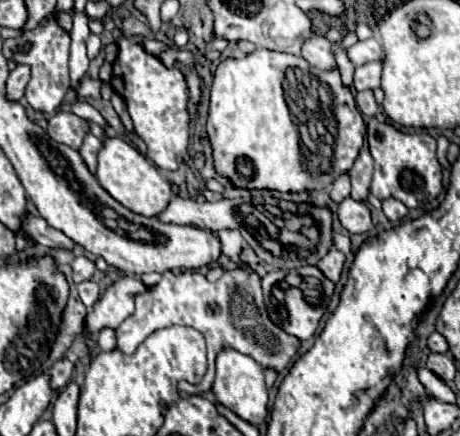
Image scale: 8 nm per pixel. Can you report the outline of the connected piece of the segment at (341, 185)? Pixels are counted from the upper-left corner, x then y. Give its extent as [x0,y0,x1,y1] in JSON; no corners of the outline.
[329,171,351,201]

